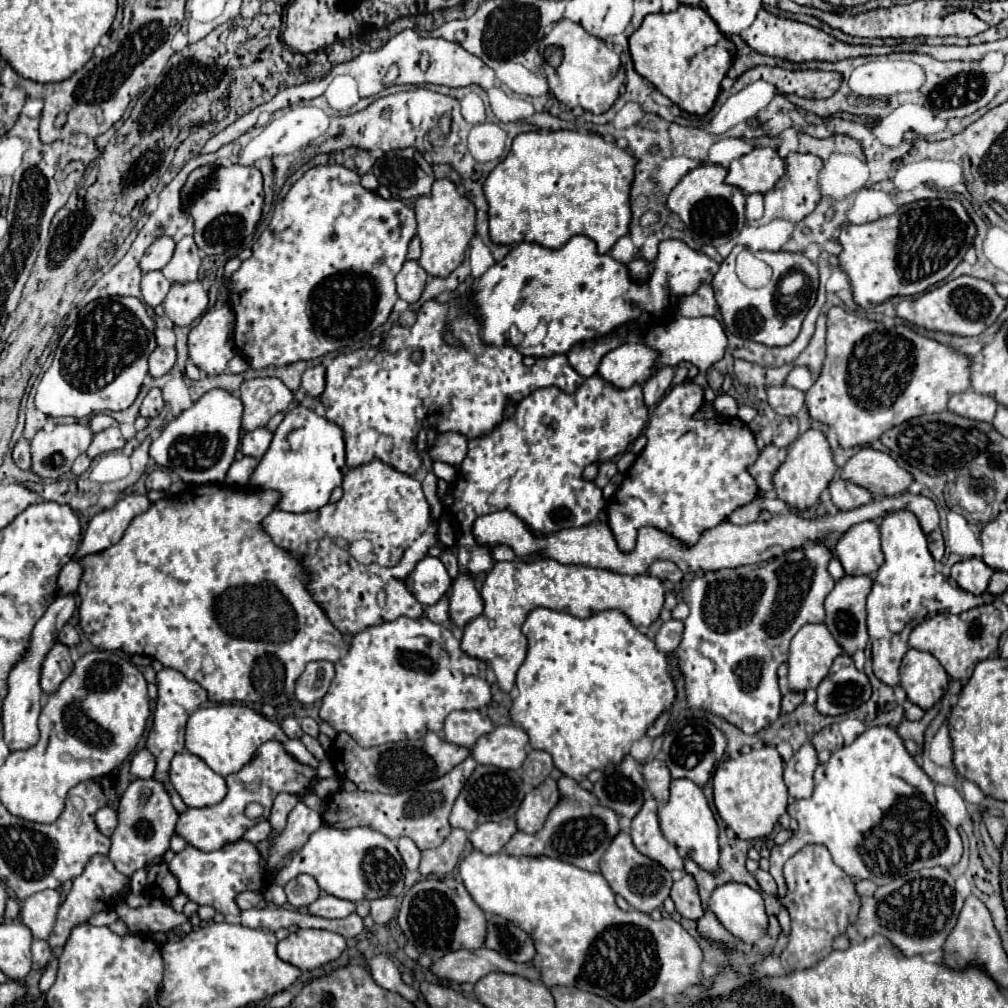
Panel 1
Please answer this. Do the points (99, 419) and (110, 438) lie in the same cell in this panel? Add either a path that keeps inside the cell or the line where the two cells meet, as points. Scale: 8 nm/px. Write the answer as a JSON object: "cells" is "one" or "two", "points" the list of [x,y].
{"cells":"two","points":[[93,435],[96,435],[98,434],[98,432],[102,432],[102,430],[106,430],[106,428],[110,428],[110,426],[116,424]]}

